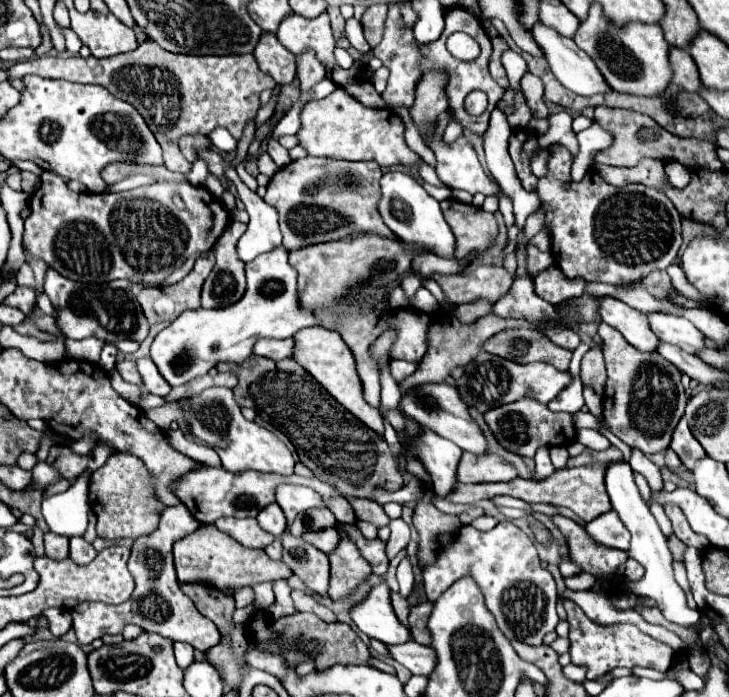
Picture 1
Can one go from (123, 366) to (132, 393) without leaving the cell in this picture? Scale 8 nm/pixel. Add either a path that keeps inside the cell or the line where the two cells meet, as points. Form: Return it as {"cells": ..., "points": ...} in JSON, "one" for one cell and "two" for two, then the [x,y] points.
{"cells":"two","points":[[116,367],[116,369],[118,369],[119,371],[119,374],[122,376],[122,379],[126,383],[134,384],[136,385],[136,387],[143,389]]}

